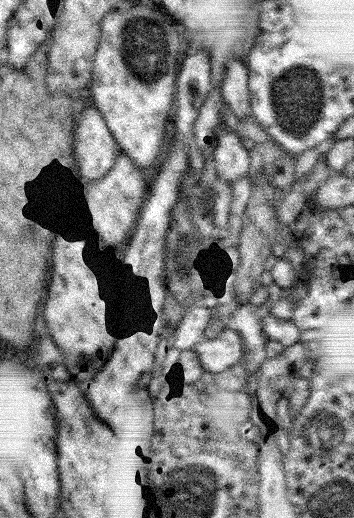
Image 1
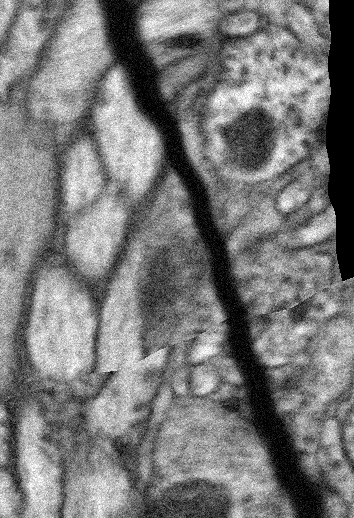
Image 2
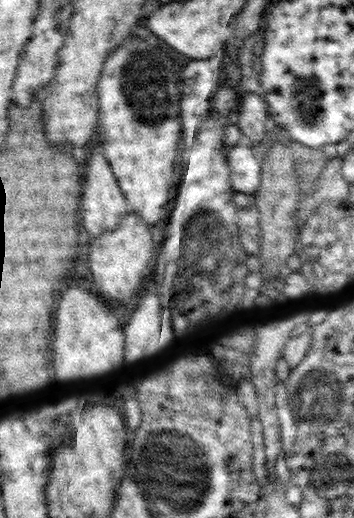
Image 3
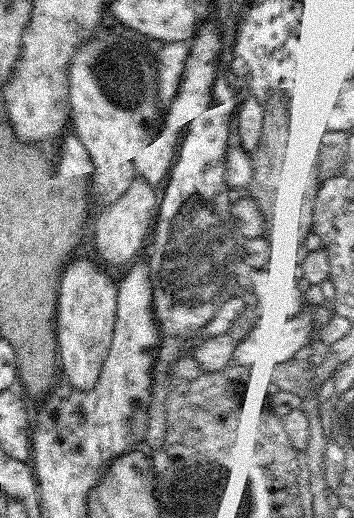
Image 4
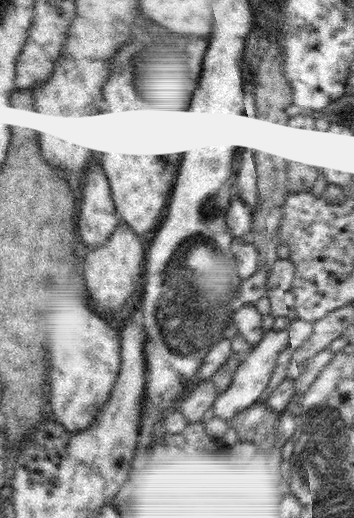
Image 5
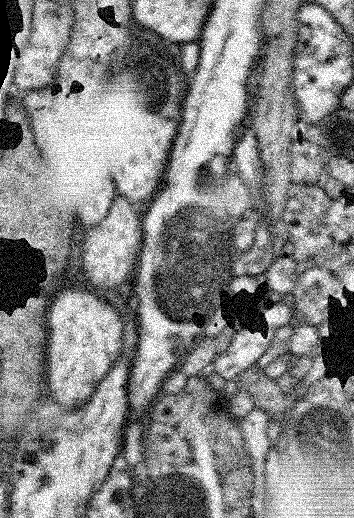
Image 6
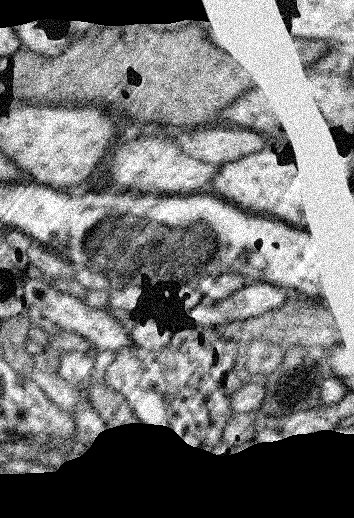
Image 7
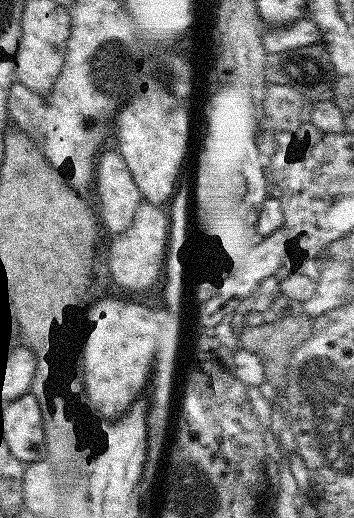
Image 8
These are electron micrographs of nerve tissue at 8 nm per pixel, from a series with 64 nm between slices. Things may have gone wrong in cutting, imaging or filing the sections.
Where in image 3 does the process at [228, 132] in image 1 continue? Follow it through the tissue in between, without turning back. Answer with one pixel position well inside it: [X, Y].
[244, 164]

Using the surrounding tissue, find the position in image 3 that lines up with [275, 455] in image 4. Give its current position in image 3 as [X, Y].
[231, 432]

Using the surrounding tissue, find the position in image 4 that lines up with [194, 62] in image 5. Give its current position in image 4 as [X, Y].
[168, 69]

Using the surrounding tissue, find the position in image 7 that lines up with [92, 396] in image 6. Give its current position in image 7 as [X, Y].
[11, 155]

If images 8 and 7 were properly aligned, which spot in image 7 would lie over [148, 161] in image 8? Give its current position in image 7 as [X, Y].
[248, 174]

